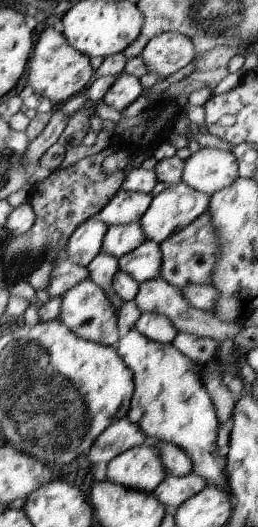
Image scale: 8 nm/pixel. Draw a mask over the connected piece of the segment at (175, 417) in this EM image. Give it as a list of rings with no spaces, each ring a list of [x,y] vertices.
[[[135,327],[124,337],[120,337],[116,345],[118,355],[124,363],[132,370],[134,378],[134,393],[131,399],[130,409],[127,417],[136,423],[147,435],[151,442],[168,442],[183,449],[192,459],[192,472],[206,479],[208,486],[218,485],[218,481],[224,479],[225,467],[216,463],[218,459],[218,446],[216,437],[220,422],[216,408],[212,403],[207,387],[203,383],[202,371],[199,364],[193,364],[180,353],[172,344],[162,344],[144,337]]]

